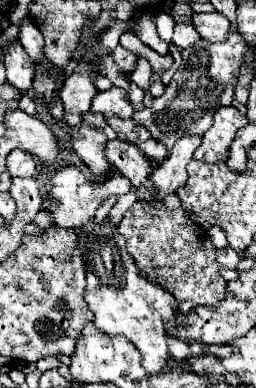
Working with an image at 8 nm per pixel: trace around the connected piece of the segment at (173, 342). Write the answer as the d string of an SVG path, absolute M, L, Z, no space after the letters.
M168 335L167 345L170 357L177 362L185 362L193 356L190 346L175 336Z

